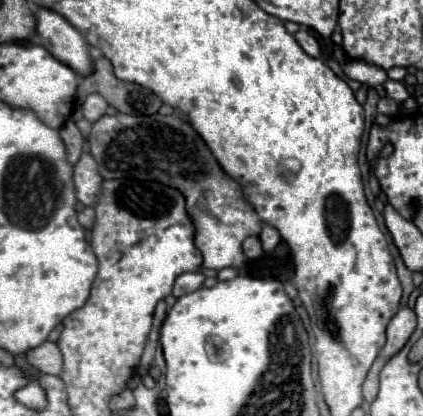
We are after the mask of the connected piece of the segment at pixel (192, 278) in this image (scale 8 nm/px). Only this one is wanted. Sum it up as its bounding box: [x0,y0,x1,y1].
[174,272,204,298]

